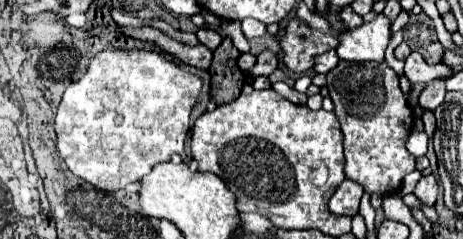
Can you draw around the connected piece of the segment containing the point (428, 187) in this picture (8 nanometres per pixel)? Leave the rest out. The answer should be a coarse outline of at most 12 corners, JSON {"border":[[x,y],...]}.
{"border":[[434,174],[422,176],[414,194],[428,206],[436,202]]}

